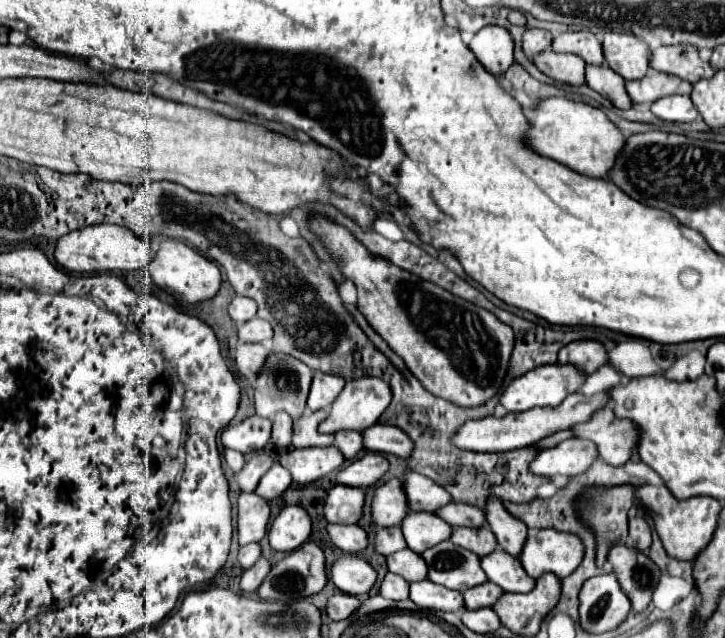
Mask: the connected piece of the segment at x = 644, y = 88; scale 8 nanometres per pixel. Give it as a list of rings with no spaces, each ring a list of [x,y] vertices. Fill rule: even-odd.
[[[649,72],[641,80],[627,82],[627,92],[635,104],[643,104],[643,102],[651,104],[671,94],[691,94],[691,90],[693,86],[689,82],[663,72]]]

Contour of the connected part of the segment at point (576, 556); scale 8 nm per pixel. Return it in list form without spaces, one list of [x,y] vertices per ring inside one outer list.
[[[535,530],[529,534],[519,556],[531,578],[553,572],[559,578],[569,576],[583,560],[585,546],[577,534],[559,530]]]

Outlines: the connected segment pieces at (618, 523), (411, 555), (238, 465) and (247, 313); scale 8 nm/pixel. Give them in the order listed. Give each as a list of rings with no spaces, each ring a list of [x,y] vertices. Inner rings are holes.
[[[615,486],[615,488],[589,488],[577,502],[577,510],[581,520],[587,526],[593,526],[597,534],[597,566],[603,566],[607,560],[609,548],[615,544],[627,542],[627,510],[633,506],[633,488],[631,486]]]
[[[409,548],[399,550],[395,554],[389,554],[387,556],[387,566],[389,566],[389,572],[403,576],[407,582],[419,582],[419,580],[427,578],[425,560]]]
[[[225,450],[225,462],[227,462],[227,466],[233,470],[233,472],[239,472],[241,468],[243,468],[243,464],[245,464],[245,458],[243,458],[243,454],[241,452],[235,452],[235,450]]]
[[[235,296],[231,306],[229,306],[229,316],[235,320],[235,324],[243,324],[257,314],[257,304],[251,298],[245,296]]]

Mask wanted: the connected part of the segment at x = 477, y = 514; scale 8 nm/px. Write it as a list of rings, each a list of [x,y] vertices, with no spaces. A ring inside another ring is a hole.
[[[451,502],[449,506],[443,506],[437,512],[439,518],[443,518],[445,522],[449,522],[453,528],[457,526],[467,526],[467,528],[481,528],[485,522],[485,512],[477,506],[471,504],[459,504],[459,502]]]

